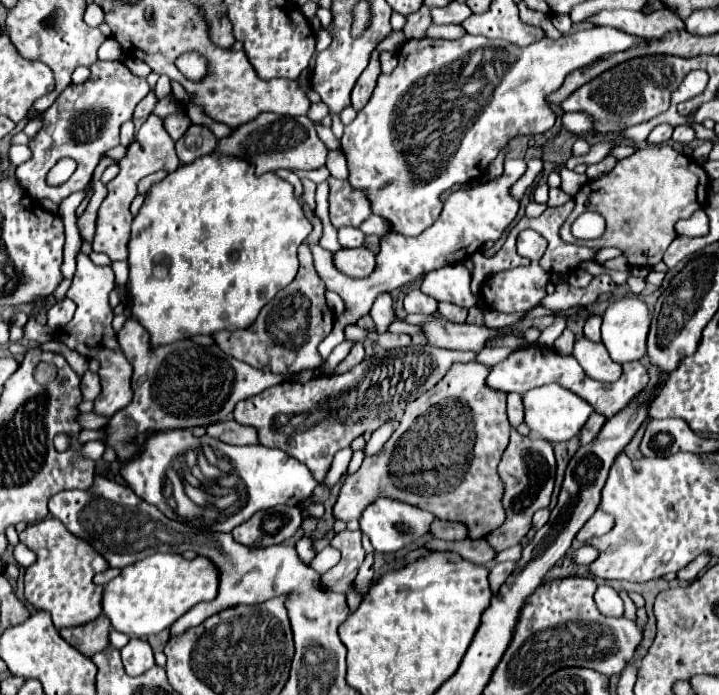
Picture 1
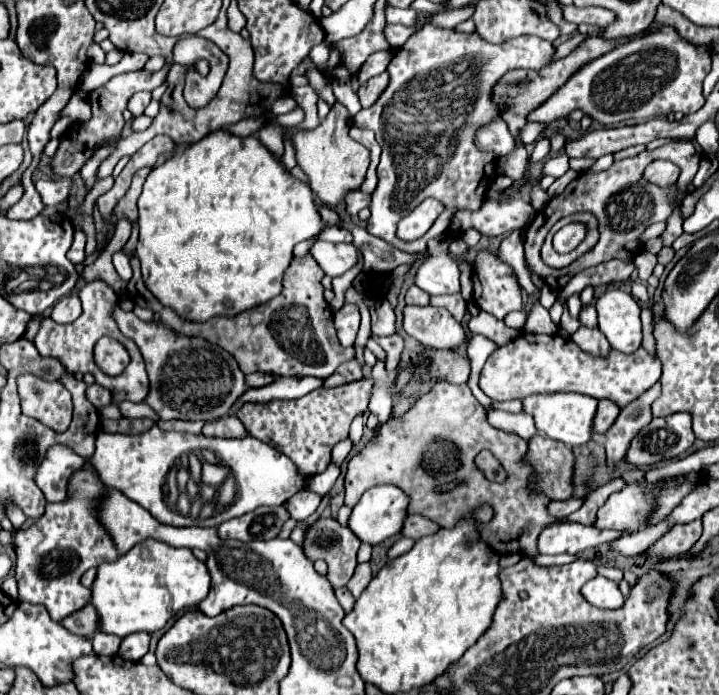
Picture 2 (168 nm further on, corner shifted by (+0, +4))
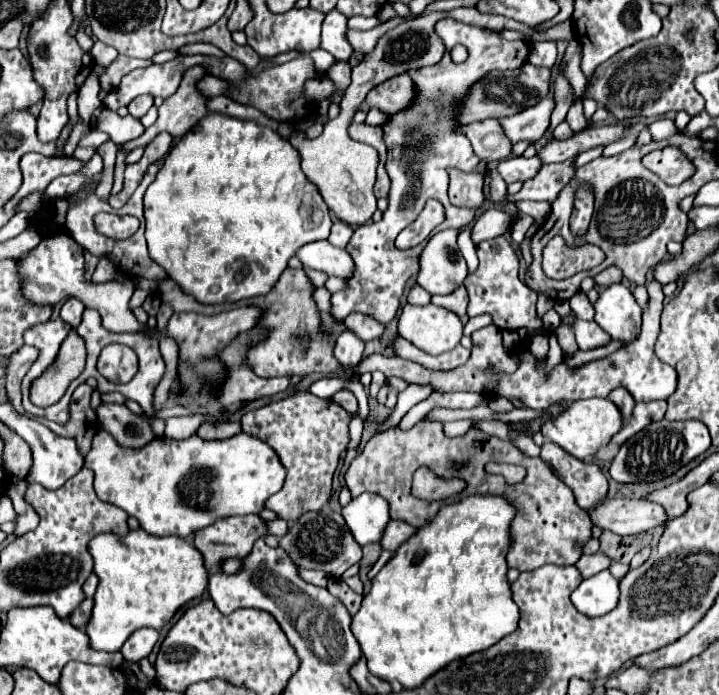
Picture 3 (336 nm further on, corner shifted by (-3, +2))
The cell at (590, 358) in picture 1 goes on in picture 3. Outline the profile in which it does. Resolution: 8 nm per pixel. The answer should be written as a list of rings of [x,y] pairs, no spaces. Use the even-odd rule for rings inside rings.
[[[576,319],[574,323],[574,335],[576,335],[576,343],[582,351],[588,351],[588,349],[596,349],[596,347],[604,347],[612,341],[612,337],[602,331],[594,321],[580,321]]]

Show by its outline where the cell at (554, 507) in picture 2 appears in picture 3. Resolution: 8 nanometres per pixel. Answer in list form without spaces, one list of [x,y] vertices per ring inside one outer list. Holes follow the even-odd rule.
[[[602,499],[596,507],[588,509],[594,525],[610,529],[618,535],[636,535],[652,527],[664,525],[664,509],[656,503],[642,499]]]

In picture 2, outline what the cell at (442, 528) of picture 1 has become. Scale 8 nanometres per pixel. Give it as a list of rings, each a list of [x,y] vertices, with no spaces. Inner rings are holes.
[[[409,515],[409,517],[405,519],[405,525],[403,525],[403,529],[401,529],[401,535],[403,535],[403,537],[411,537],[411,539],[417,541],[417,539],[429,535],[429,533],[435,533],[437,529],[439,529],[439,525],[433,523],[433,521],[429,521],[427,517]]]

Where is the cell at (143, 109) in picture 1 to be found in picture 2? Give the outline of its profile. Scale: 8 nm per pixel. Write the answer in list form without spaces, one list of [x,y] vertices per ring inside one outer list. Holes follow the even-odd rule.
[[[135,93],[135,95],[129,99],[127,109],[129,109],[135,117],[139,117],[139,115],[143,115],[145,107],[149,105],[149,101],[151,101],[151,93]]]

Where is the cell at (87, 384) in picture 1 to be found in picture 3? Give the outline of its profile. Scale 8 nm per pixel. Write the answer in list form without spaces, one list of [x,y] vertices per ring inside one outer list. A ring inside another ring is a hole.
[[[100,403],[96,413],[98,413],[100,427],[106,429],[124,447],[138,449],[154,439],[148,421],[142,415],[134,415],[124,405]]]

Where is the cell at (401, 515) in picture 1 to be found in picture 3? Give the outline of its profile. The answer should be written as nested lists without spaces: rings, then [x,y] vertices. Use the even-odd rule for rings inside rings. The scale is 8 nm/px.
[[[362,493],[346,507],[342,507],[342,517],[346,519],[346,525],[352,531],[354,539],[364,547],[382,539],[384,529],[390,521],[390,505],[380,495]]]

